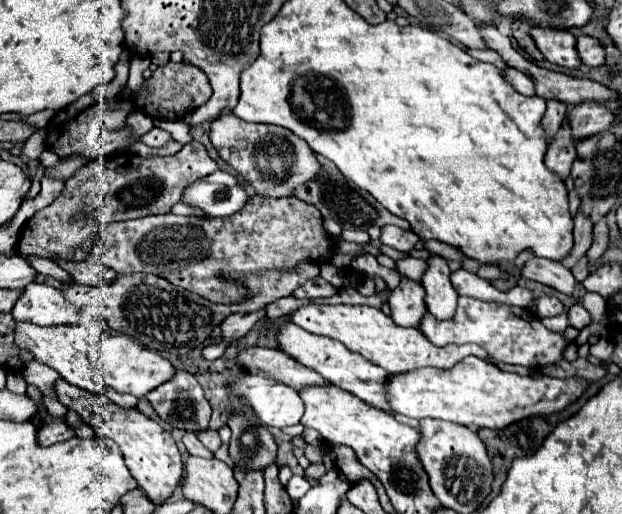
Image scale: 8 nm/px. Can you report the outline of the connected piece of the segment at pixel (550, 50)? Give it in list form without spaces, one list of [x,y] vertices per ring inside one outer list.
[[[530,26],[530,36],[548,62],[566,68],[580,66],[580,58],[576,54],[576,38],[564,28],[552,30],[544,26]]]

